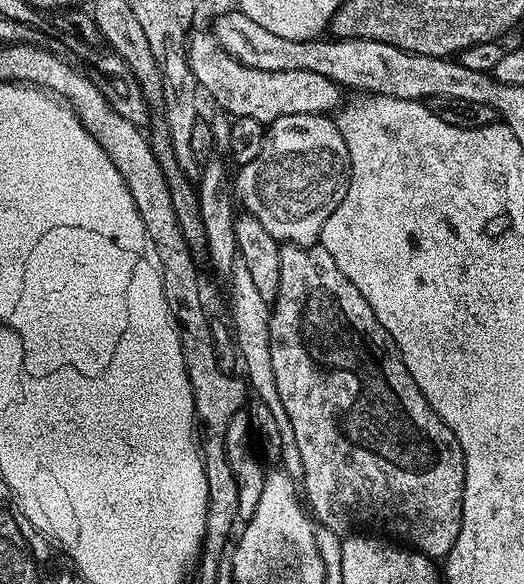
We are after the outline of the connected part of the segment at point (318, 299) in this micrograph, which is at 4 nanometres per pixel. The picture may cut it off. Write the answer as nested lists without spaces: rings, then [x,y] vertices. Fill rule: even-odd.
[[[321,244],[316,245],[281,245],[281,270],[279,271],[279,291],[277,300],[272,302],[269,315],[269,346],[271,347],[271,366],[275,371],[275,382],[279,391],[279,398],[283,401],[283,410],[291,419],[295,440],[299,445],[300,458],[303,461],[303,475],[300,484],[303,486],[303,497],[307,502],[307,509],[315,518],[316,524],[340,535],[348,534],[356,525],[362,525],[362,530],[369,531],[374,525],[382,534],[396,539],[401,543],[408,543],[417,552],[425,554],[430,559],[443,559],[455,547],[455,539],[459,539],[461,526],[461,500],[463,499],[463,483],[465,482],[465,456],[447,423],[439,419],[439,415],[427,403],[423,391],[411,379],[407,367],[403,363],[401,354],[397,351],[397,344],[391,335],[375,319],[367,299],[359,295],[355,283],[339,271],[339,263],[331,259]]]

